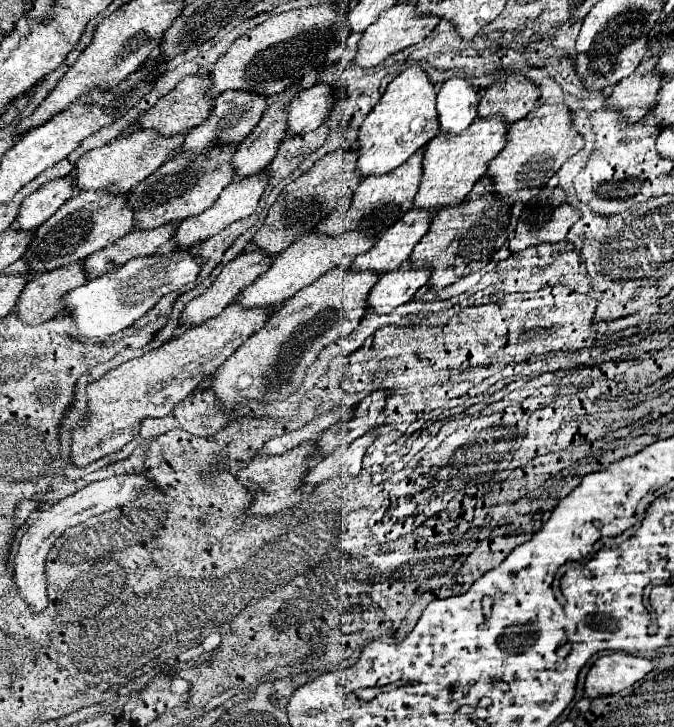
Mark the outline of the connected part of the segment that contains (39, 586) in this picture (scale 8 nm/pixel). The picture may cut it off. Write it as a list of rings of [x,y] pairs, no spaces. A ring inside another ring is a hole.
[[[115,475],[115,477],[103,479],[103,481],[95,481],[95,483],[87,485],[85,489],[79,489],[77,493],[61,499],[59,503],[53,503],[47,509],[35,513],[35,517],[31,519],[25,535],[21,537],[19,549],[17,549],[15,559],[13,559],[17,587],[19,587],[19,591],[23,591],[23,599],[33,607],[35,613],[43,611],[45,605],[47,605],[47,593],[45,593],[45,589],[47,589],[45,559],[47,559],[49,549],[57,541],[57,537],[61,537],[67,527],[79,525],[79,523],[87,521],[93,515],[99,515],[103,511],[109,511],[109,509],[115,509],[115,507],[121,507],[125,503],[135,501],[137,495],[139,495],[139,491],[141,491],[141,487],[145,487],[145,485],[147,487],[155,487],[151,481],[147,481],[141,475]]]

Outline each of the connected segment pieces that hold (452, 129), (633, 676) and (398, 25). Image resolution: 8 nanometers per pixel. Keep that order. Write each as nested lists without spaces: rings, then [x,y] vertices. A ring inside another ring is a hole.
[[[451,77],[437,95],[437,111],[443,133],[461,133],[477,117],[479,89],[463,77]]]
[[[623,651],[603,655],[587,673],[585,699],[589,701],[595,697],[615,695],[631,687],[635,681],[641,681],[649,671],[653,671],[653,667],[653,661],[641,655],[631,655]]]
[[[397,3],[393,7],[389,7],[387,11],[383,11],[377,21],[365,31],[363,39],[359,41],[359,49],[355,55],[355,61],[365,67],[377,67],[385,57],[409,47],[409,45],[417,45],[421,43],[425,37],[431,35],[431,31],[437,27],[439,17],[437,15],[417,15],[415,13],[415,3]]]

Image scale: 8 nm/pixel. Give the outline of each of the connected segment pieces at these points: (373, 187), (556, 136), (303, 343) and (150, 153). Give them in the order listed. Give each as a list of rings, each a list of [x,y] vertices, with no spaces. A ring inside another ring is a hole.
[[[417,151],[411,155],[397,171],[389,171],[389,175],[377,175],[377,177],[365,177],[359,185],[359,189],[353,195],[353,205],[349,211],[333,211],[323,223],[317,225],[317,231],[327,233],[327,235],[339,235],[347,231],[363,231],[363,233],[373,233],[373,235],[383,235],[387,227],[395,225],[411,207],[413,207],[413,197],[419,189],[421,175],[423,175],[423,151]]]
[[[539,105],[535,111],[515,121],[509,131],[505,149],[489,163],[487,175],[493,179],[493,187],[499,199],[529,201],[547,181],[559,171],[559,167],[575,153],[583,149],[585,141],[573,127],[571,109],[567,105]]]
[[[331,269],[313,285],[285,301],[283,307],[269,317],[265,327],[253,333],[251,339],[213,373],[211,389],[225,409],[241,407],[249,399],[265,403],[283,401],[295,393],[305,377],[305,369],[317,359],[321,349],[339,337],[347,337],[359,325],[367,311],[369,291],[379,277],[377,271]]]
[[[135,129],[133,133],[119,137],[115,141],[111,141],[105,147],[93,149],[89,153],[85,153],[75,167],[75,183],[79,189],[89,191],[89,189],[107,189],[111,193],[127,193],[131,189],[137,187],[137,183],[141,183],[145,177],[149,177],[151,173],[155,173],[165,161],[169,161],[171,157],[175,157],[175,153],[181,149],[183,139],[185,139],[185,131],[165,137],[161,133],[157,133],[155,129]]]

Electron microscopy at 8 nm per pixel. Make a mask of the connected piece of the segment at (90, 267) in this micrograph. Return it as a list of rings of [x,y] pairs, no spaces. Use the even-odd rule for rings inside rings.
[[[179,221],[167,223],[163,227],[155,229],[133,229],[131,233],[123,235],[115,243],[107,245],[105,249],[89,255],[85,259],[85,271],[89,277],[99,277],[107,271],[113,271],[115,267],[121,267],[131,257],[137,255],[153,255],[161,245],[165,245],[169,239],[173,239],[175,229],[179,227]]]

